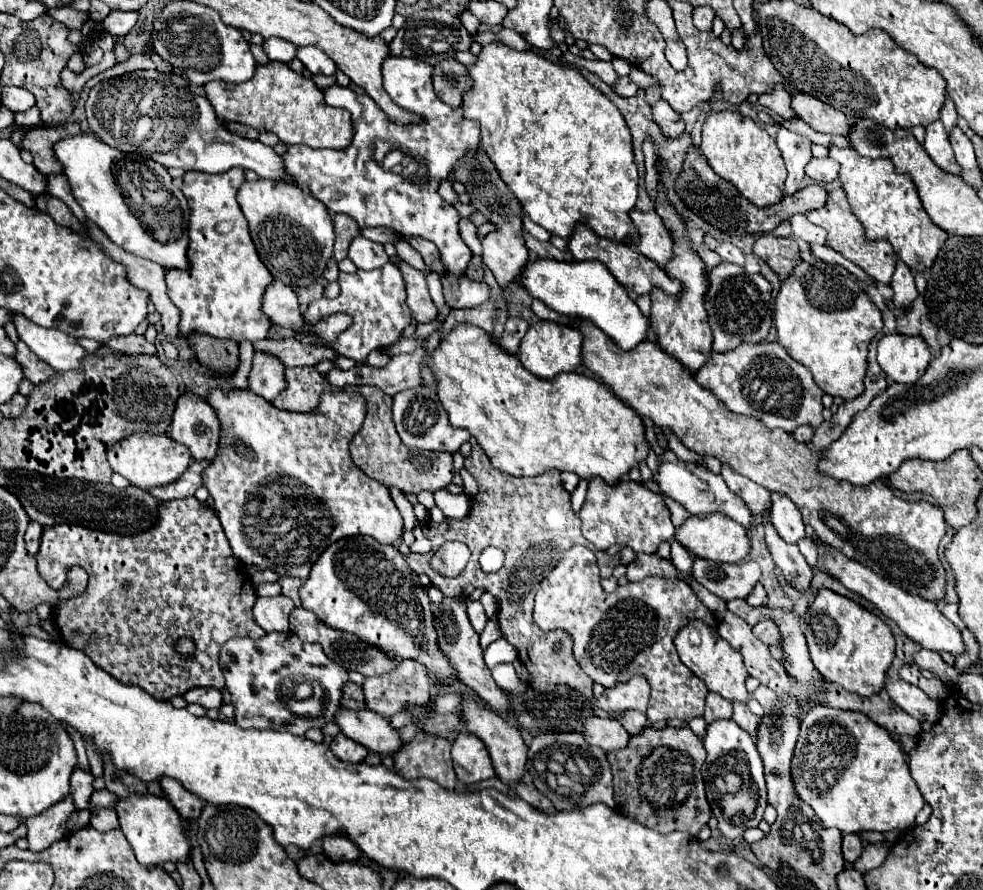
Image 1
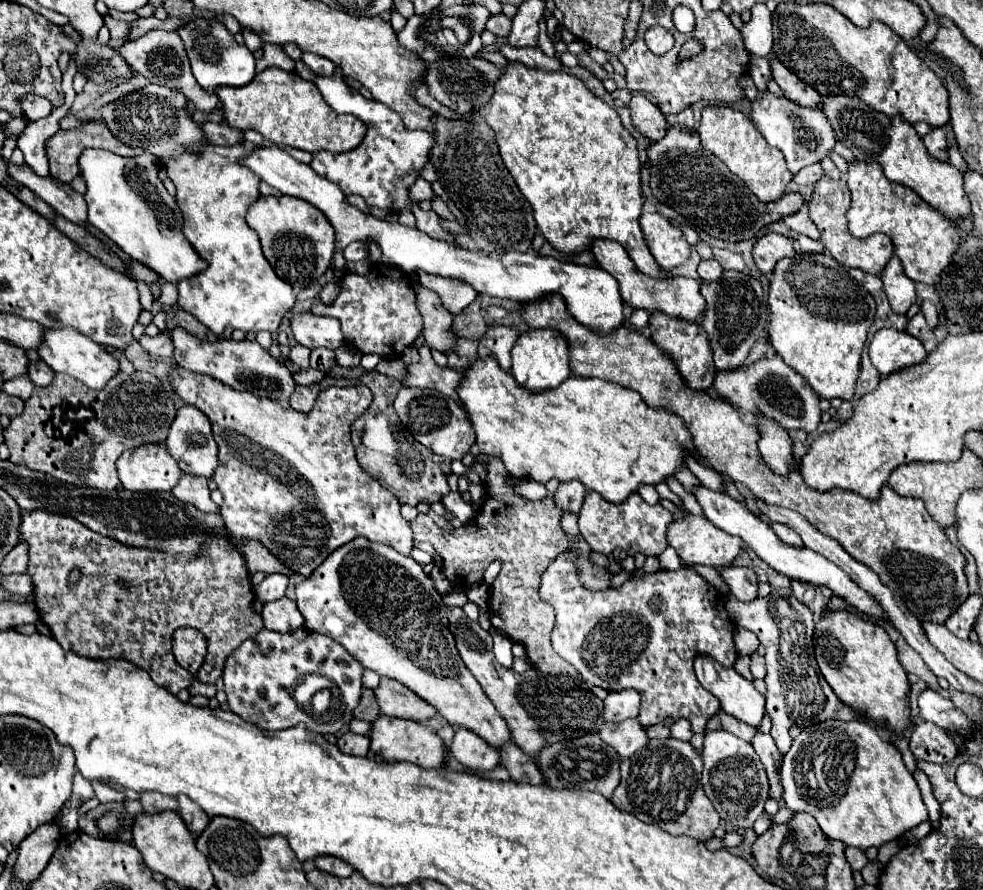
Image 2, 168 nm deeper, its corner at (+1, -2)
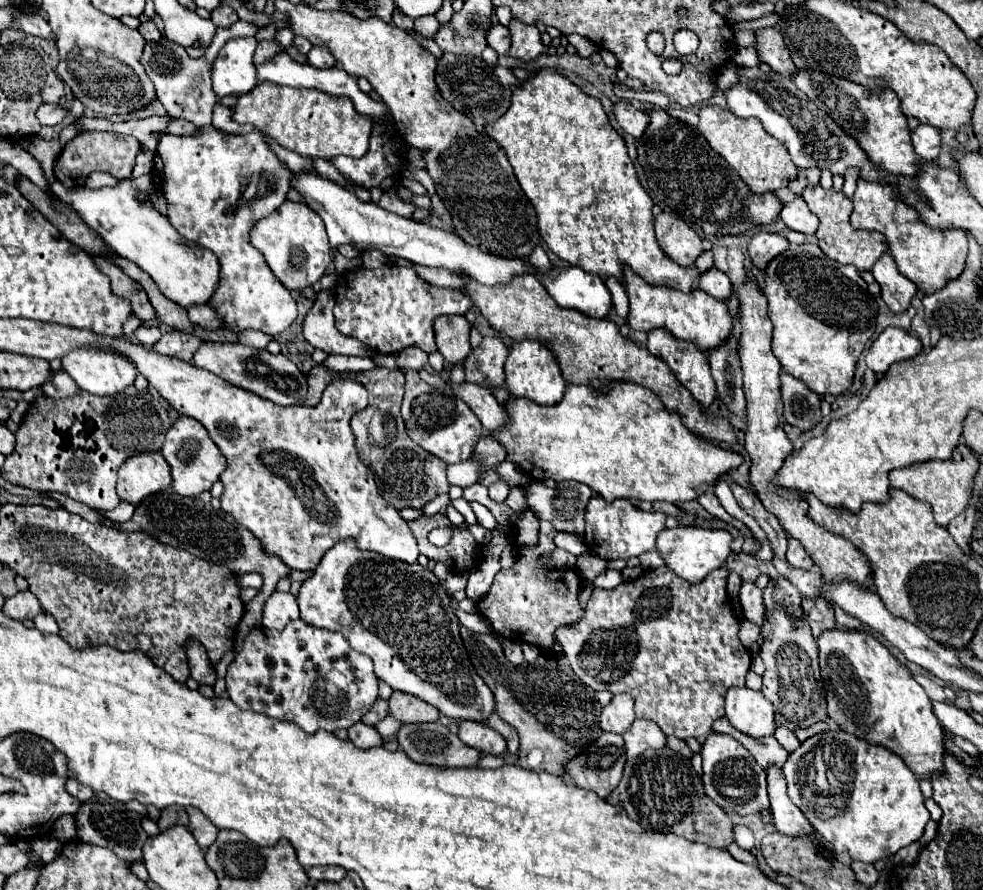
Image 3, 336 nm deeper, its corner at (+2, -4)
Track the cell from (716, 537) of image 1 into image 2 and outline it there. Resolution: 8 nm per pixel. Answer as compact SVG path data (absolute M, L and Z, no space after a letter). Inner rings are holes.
M685 515L681 521L675 519L669 529L667 529L667 541L669 545L679 553L681 561L685 565L709 565L709 567L729 567L733 563L733 559L741 553L743 549L743 543L741 539L721 531L719 527L713 527L713 523L709 523L705 517L701 515Z

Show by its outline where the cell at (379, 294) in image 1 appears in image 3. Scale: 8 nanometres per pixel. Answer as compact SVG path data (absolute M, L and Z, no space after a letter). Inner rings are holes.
M384 265L348 273L354 273L354 283L336 291L336 329L382 355L398 355L406 347L420 347L424 353L434 353L434 319L438 315L464 315L472 307L472 301L464 297L464 293L456 293L456 289L436 289L412 267Z

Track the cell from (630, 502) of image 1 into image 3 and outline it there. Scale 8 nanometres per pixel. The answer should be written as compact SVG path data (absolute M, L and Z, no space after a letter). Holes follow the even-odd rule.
M600 495L590 497L586 507L586 533L584 543L590 553L602 559L628 559L638 557L644 551L656 547L656 537L664 529L666 515L664 513L646 513L640 511L632 501L604 501Z

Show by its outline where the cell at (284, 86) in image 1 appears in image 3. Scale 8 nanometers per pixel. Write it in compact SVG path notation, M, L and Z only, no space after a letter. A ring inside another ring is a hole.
M258 83L250 93L238 97L234 121L250 123L282 147L302 155L330 161L338 155L362 157L368 151L372 119L358 115L348 97L332 97L316 89L294 89L274 83Z

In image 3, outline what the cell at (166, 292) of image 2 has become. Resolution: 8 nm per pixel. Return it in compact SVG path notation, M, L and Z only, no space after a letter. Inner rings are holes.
M192 305L187 311L190 321L205 329L216 330L223 324L222 319L208 305Z

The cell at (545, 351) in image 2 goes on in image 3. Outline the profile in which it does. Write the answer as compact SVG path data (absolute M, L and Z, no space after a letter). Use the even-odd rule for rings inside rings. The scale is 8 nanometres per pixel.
M534 339L516 341L506 359L506 389L512 397L526 397L538 405L556 405L562 401L566 391L566 381L560 375L556 357Z

